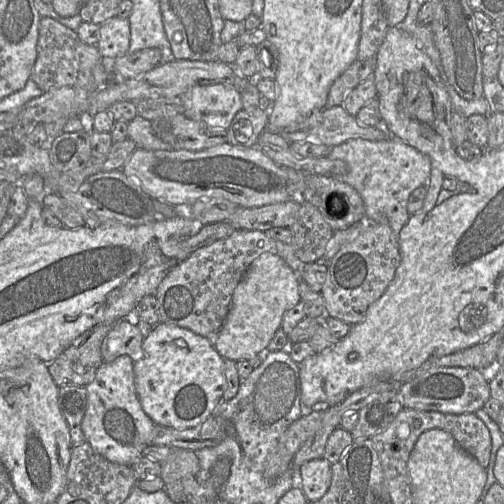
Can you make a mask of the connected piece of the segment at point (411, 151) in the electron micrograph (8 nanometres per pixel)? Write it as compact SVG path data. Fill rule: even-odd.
M395 136L374 141L350 139L333 146L327 157L342 160L347 164L348 173L338 179L352 186L360 194L365 205L365 219L388 225L398 241L400 231L410 217L407 210L410 195L415 189L426 187L430 178L429 157Z

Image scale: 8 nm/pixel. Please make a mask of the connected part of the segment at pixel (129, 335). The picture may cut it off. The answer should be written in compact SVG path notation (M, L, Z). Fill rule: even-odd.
M132 317L119 320L114 324L101 344L103 362L111 362L122 355L128 355L134 362L144 357L142 350L144 337L136 324ZM113 338L122 340L121 348L115 354L111 354L107 349L109 341Z

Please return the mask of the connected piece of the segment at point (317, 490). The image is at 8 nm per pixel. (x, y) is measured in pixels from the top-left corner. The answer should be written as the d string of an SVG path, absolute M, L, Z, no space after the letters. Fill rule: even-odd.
M324 458L313 459L299 468L301 490L309 502L321 499L331 484L331 464Z

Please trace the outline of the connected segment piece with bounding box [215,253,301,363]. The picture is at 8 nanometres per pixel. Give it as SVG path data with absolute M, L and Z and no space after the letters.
M264 253L253 260L233 292L229 311L219 331L215 344L219 355L237 363L267 351L268 344L281 328L285 312L301 301L299 285L293 270L281 257Z

